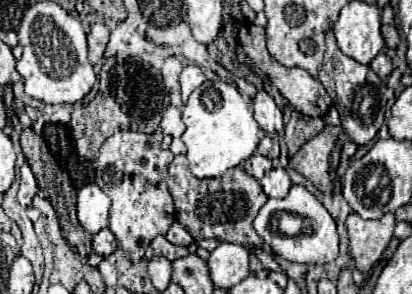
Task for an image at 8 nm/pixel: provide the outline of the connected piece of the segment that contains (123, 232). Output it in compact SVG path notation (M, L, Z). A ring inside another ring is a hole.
M115 132L107 138L99 150L95 160L95 182L101 190L111 198L111 212L109 212L109 230L115 234L119 248L125 252L129 262L139 262L155 236L165 236L171 224L175 222L175 208L171 194L167 190L167 166L171 164L173 154L171 150L163 150L161 142L155 136L141 134L141 132Z

